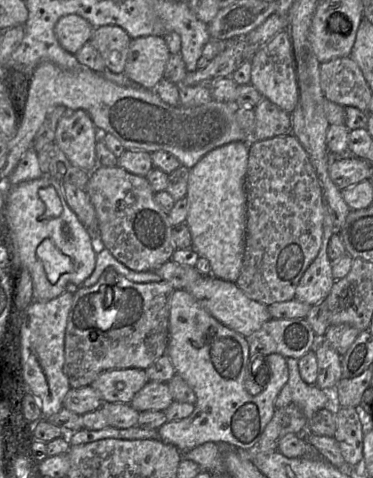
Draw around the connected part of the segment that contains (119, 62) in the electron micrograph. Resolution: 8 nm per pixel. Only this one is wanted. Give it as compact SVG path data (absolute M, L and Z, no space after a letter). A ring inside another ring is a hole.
M106 25L94 28L91 42L99 51L106 68L115 74L123 74L132 38L119 26Z

